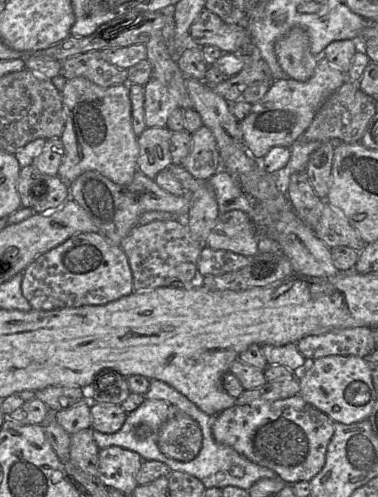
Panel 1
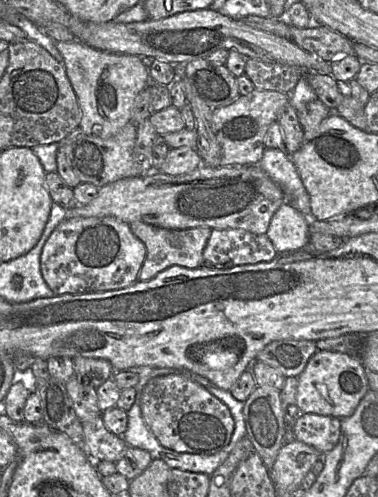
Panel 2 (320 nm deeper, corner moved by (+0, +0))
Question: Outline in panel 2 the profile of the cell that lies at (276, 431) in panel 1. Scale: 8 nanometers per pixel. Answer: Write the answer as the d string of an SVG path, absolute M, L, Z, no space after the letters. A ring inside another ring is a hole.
M301 413L292 429L293 438L314 447L323 455L338 443L340 423L340 418L335 416Z

